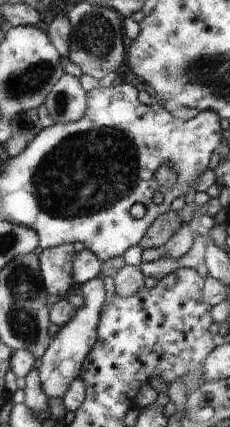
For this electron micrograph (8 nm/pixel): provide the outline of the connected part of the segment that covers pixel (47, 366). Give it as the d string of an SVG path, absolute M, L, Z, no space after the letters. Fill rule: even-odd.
M101 275L75 289L84 298L84 306L75 308L74 316L54 336L48 352L41 357L39 377L48 398L62 398L66 394L68 386L72 384L72 380L80 374L80 368L82 368L85 358L89 356L90 350L93 350L92 346L96 342L96 326L100 326L101 312L105 306L106 289L104 289Z

